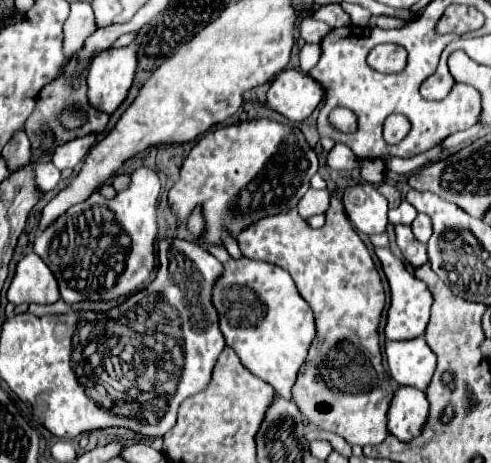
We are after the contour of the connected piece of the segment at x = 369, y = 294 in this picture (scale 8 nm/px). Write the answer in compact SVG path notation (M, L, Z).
M337 191L337 195L333 197L327 211L327 223L321 229L311 229L311 225L305 219L301 219L295 213L295 209L289 209L285 213L277 213L273 217L263 217L261 221L255 221L239 233L237 241L245 257L267 261L289 271L299 295L309 303L315 315L317 337L311 343L309 355L303 367L299 369L297 383L293 385L293 401L299 407L299 411L305 415L309 423L313 421L311 425L319 427L321 431L337 433L349 445L379 445L389 435L385 425L385 413L393 397L381 365L381 349L377 339L377 325L385 307L385 291L369 249L365 247L357 231L351 227L343 211L341 195L343 191Z

